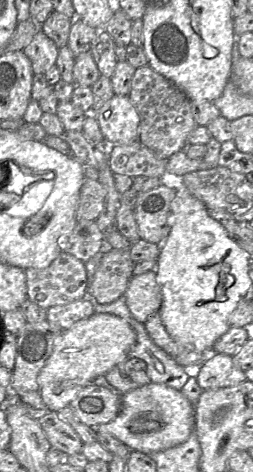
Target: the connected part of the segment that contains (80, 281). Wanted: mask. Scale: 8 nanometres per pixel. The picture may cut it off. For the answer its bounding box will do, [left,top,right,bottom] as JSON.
[24,252,88,310]

